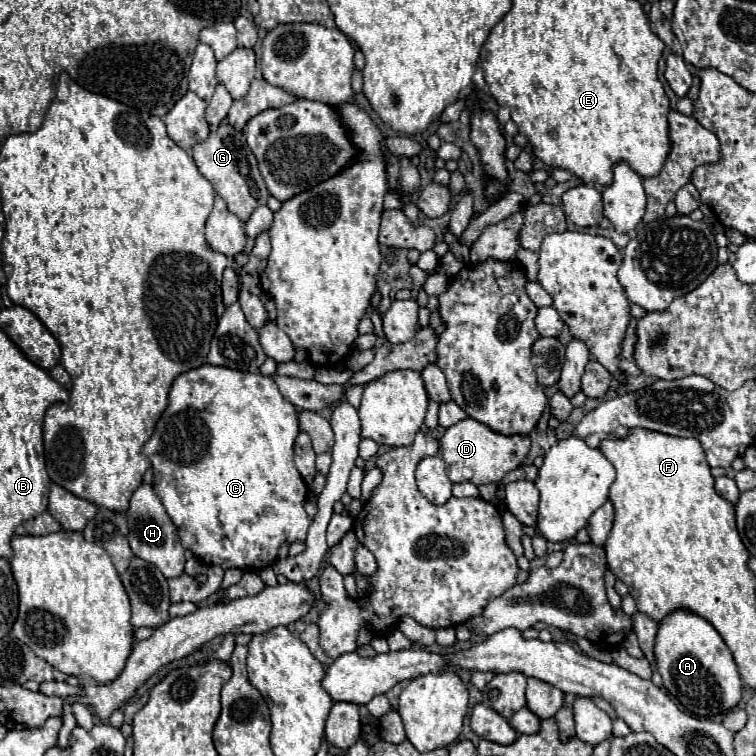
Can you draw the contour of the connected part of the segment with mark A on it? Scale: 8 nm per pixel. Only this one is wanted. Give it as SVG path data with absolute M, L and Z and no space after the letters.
M678 609L660 621L654 645L656 669L672 697L696 717L714 719L734 709L742 699L742 679L720 633L702 617Z

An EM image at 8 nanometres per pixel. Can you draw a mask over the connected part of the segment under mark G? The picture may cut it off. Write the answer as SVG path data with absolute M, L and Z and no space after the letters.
M224 121L216 131L210 131L206 141L192 147L192 157L200 173L214 185L216 193L226 201L228 211L238 215L242 221L248 221L256 207L266 205L270 193L262 181L258 161L252 155L242 131L236 131L232 125Z

